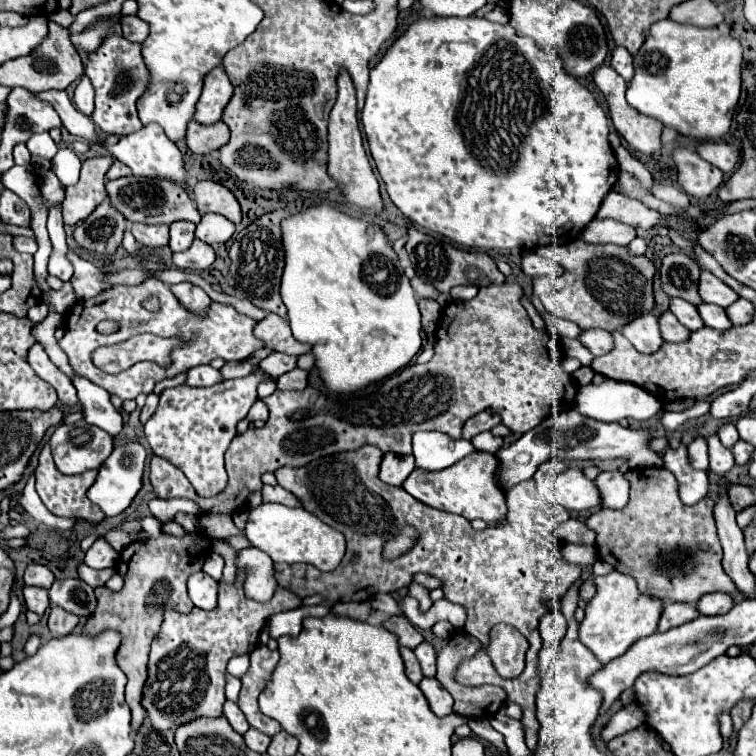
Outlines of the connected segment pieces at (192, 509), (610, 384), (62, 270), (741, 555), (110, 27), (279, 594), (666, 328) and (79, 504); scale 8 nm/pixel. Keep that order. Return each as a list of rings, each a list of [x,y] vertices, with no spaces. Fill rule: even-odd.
[[[155,498],[149,501],[148,506],[152,515],[163,522],[173,519],[179,512],[194,515],[197,515],[200,512],[200,507],[195,502],[185,498],[168,500]]]
[[[605,379],[603,383],[589,383],[585,387],[579,387],[577,397],[575,397],[575,409],[585,417],[591,417],[597,421],[607,421],[607,423],[621,421],[621,419],[645,421],[661,411],[661,401],[657,401],[655,395],[651,395],[649,391],[645,391],[641,387]]]
[[[59,249],[53,251],[51,261],[49,261],[49,273],[55,275],[55,277],[59,277],[65,283],[65,281],[69,281],[73,277],[73,265],[63,255],[61,255],[61,259],[55,259],[55,257],[59,257],[59,253],[61,253]]]
[[[723,479],[719,483],[719,497],[715,499],[715,521],[717,521],[717,531],[719,539],[723,545],[723,569],[725,573],[733,579],[737,591],[745,599],[755,599],[755,575],[747,569],[749,555],[745,551],[745,541],[743,541],[743,531],[735,523],[735,511],[733,505],[729,503],[727,495],[729,483]]]
[[[99,19],[95,25],[87,27],[85,31],[73,33],[71,41],[77,49],[85,49],[87,53],[91,53],[101,45],[105,35],[109,35],[109,33],[119,33],[121,35],[119,19]]]
[[[237,571],[233,583],[221,581],[217,607],[211,611],[193,609],[187,615],[165,611],[161,631],[151,643],[149,677],[141,699],[147,719],[157,731],[175,729],[181,723],[191,723],[199,717],[221,717],[227,661],[235,655],[251,653],[259,645],[259,635],[271,615],[303,605],[301,597],[281,585],[269,603],[253,601],[243,591],[243,579],[245,571]]]
[[[667,311],[667,313],[661,315],[659,325],[661,325],[661,335],[663,335],[663,339],[669,341],[669,343],[683,343],[683,341],[687,341],[689,335],[691,335],[691,331],[689,331],[687,327],[683,327],[671,311]]]
[[[49,445],[43,447],[41,455],[39,455],[39,467],[37,467],[37,493],[43,501],[43,505],[57,517],[81,517],[81,519],[87,519],[87,521],[103,521],[105,515],[101,513],[101,509],[97,505],[93,505],[89,499],[87,499],[87,489],[93,485],[97,477],[97,471],[85,471],[81,475],[63,475],[53,459],[51,459],[51,449]]]

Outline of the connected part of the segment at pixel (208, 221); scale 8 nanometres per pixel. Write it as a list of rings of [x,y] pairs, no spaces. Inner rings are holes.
[[[205,213],[201,223],[197,225],[195,237],[213,245],[213,243],[227,243],[233,233],[235,233],[235,225],[229,219],[217,213]]]

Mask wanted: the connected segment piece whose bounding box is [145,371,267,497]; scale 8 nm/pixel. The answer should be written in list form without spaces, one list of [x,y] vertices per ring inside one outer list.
[[[259,371],[257,375],[249,375],[243,379],[229,379],[229,381],[217,383],[213,387],[177,385],[173,389],[165,389],[161,393],[157,411],[145,423],[145,439],[151,445],[155,455],[171,461],[175,467],[179,467],[189,477],[197,495],[213,497],[225,489],[227,473],[225,473],[225,465],[223,465],[223,453],[227,451],[231,439],[237,435],[237,423],[247,417],[251,405],[257,401],[257,385],[263,379],[267,379],[267,375],[263,375],[263,371]]]

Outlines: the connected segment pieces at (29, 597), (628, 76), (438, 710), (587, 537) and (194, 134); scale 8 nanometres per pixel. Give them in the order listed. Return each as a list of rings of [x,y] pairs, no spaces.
[[[25,587],[23,589],[23,599],[25,599],[25,605],[29,611],[35,611],[37,615],[43,615],[49,607],[49,593],[47,589],[41,589],[41,587]]]
[[[615,47],[611,53],[611,67],[625,79],[631,81],[633,79],[633,57],[625,47]]]
[[[425,677],[419,683],[419,689],[423,691],[423,695],[429,701],[429,707],[433,709],[433,713],[437,717],[445,717],[449,713],[453,713],[453,697],[449,695],[449,691],[445,691],[441,687],[441,683],[435,677]]]
[[[569,519],[557,527],[559,539],[565,543],[579,543],[579,545],[595,545],[595,531],[589,529],[583,521]]]
[[[191,121],[187,127],[185,141],[193,153],[207,155],[229,141],[229,127],[223,121],[217,121],[213,125],[199,125]]]

